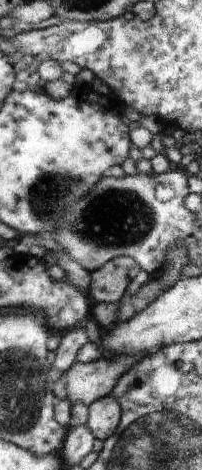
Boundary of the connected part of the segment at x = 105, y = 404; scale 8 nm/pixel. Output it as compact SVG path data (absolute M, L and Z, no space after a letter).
M106 395L88 405L88 428L97 440L104 442L120 431L122 409L111 395Z

